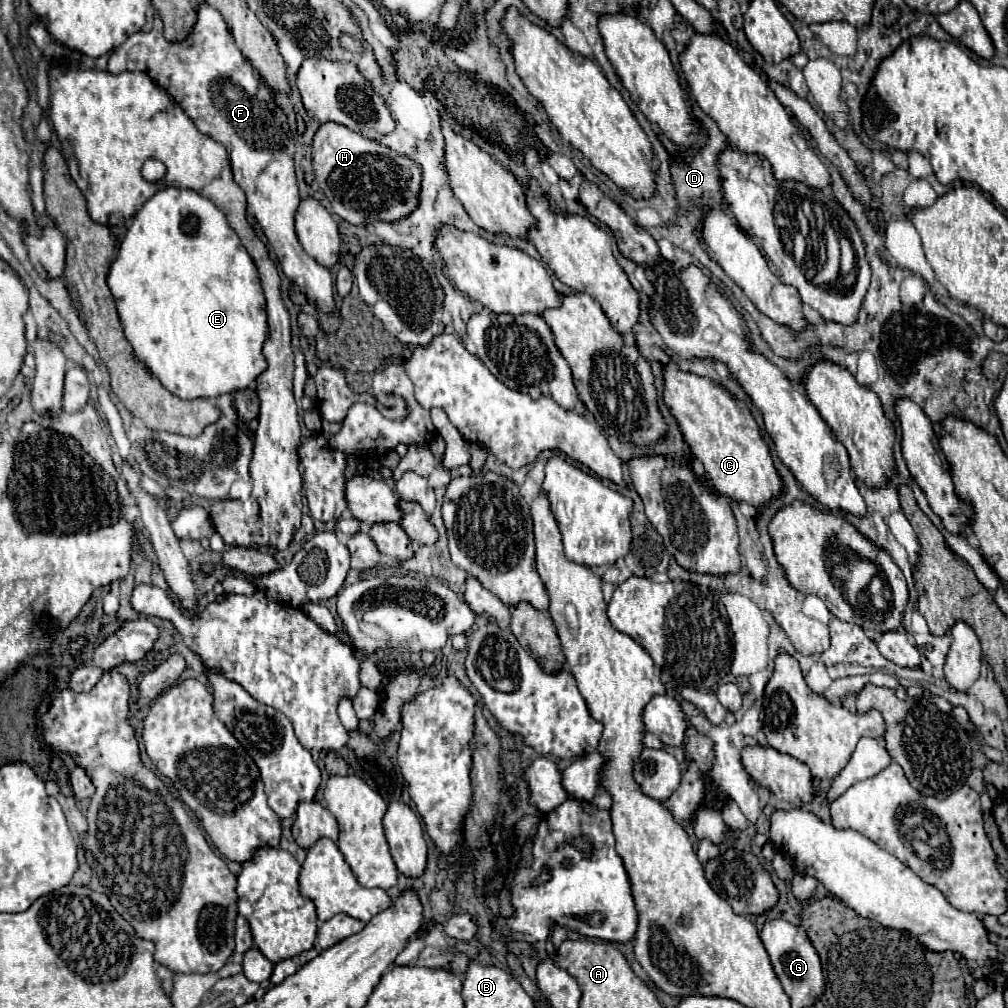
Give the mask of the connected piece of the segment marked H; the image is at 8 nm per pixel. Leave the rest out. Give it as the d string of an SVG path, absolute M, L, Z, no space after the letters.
M322 123L312 143L312 163L318 185L328 197L336 215L354 225L372 221L398 221L418 207L420 167L396 151L342 127Z

